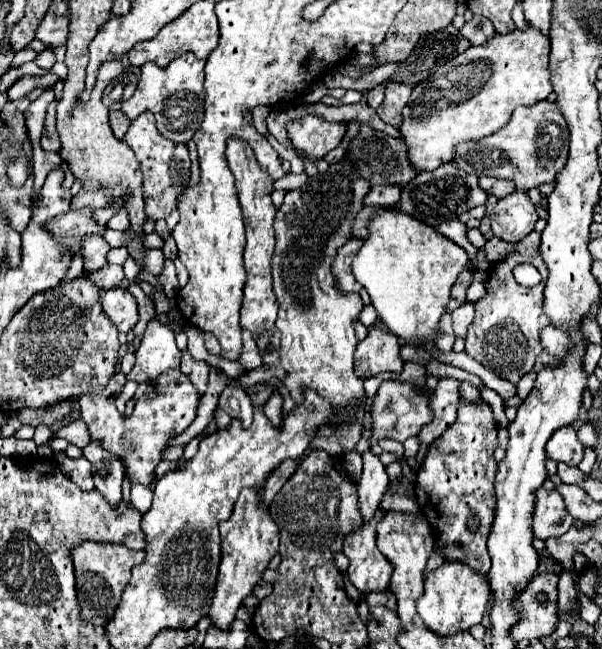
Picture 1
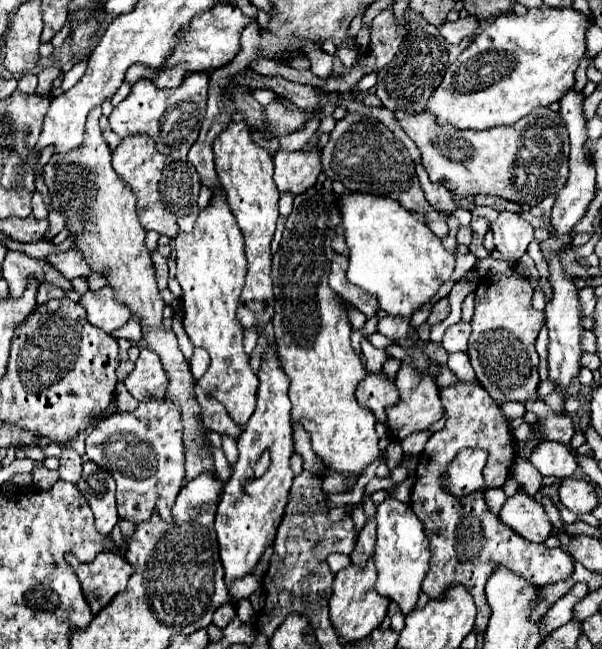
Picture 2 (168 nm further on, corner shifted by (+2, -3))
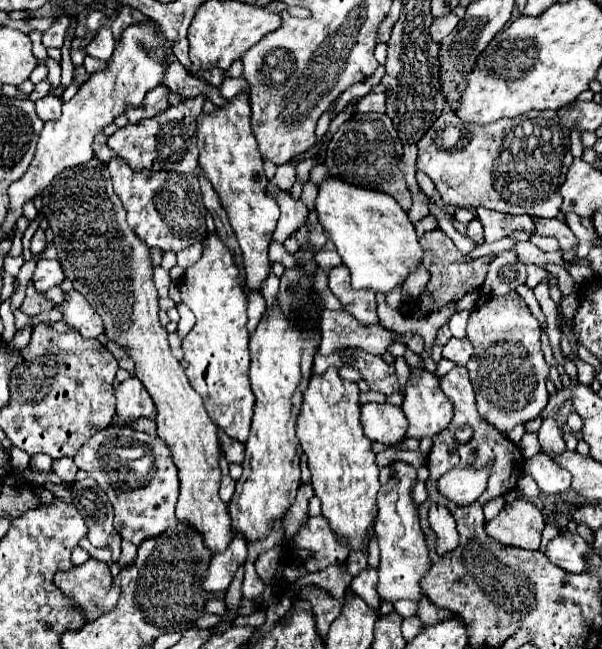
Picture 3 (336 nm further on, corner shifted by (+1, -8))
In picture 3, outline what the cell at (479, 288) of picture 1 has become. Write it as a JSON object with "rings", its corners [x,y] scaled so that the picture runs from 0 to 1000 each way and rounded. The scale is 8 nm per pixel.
{"rings":[[[757,481],[748,490],[744,505],[754,521],[774,521],[774,496],[777,496],[777,481]]]}

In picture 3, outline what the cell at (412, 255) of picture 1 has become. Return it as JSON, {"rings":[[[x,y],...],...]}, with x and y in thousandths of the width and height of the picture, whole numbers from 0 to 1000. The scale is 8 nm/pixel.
{"rings":[[[542,271],[542,277],[528,284],[522,317],[542,364],[555,373],[568,398],[568,407],[581,413],[588,444],[645,453],[698,410],[704,385],[691,367],[691,354],[674,327],[645,299],[581,287],[578,280],[561,280],[558,274]]]}

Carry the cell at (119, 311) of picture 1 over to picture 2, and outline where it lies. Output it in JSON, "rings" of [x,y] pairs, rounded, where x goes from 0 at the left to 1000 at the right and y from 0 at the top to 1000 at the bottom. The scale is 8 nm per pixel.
{"rings":[[[181,439],[171,445],[161,445],[161,448],[145,448],[131,467],[145,476],[148,498],[161,501],[164,507],[171,507],[178,513],[201,507],[218,488],[214,473],[201,470],[188,458],[188,445],[181,445]]]}

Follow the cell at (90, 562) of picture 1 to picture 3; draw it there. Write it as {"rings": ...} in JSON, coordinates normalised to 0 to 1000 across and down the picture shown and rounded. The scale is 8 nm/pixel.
{"rings":[[[159,860],[96,881],[90,900],[120,924],[123,937],[140,946],[140,958],[156,958],[183,943],[199,921],[199,906],[186,900],[179,872]]]}

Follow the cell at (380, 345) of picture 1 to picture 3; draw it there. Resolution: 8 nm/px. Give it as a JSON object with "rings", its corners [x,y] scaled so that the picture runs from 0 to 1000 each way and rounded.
{"rings":[[[608,622],[601,626],[605,669],[618,681],[635,681],[651,690],[674,678],[674,644],[664,626],[651,622]]]}

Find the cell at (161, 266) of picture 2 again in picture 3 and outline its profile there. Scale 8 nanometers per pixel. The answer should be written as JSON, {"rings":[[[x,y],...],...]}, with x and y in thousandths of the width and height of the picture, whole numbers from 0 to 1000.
{"rings":[[[262,410],[256,416],[256,438],[259,438],[262,456],[266,459],[276,459],[279,456],[279,441],[282,441],[282,422],[269,410]]]}

